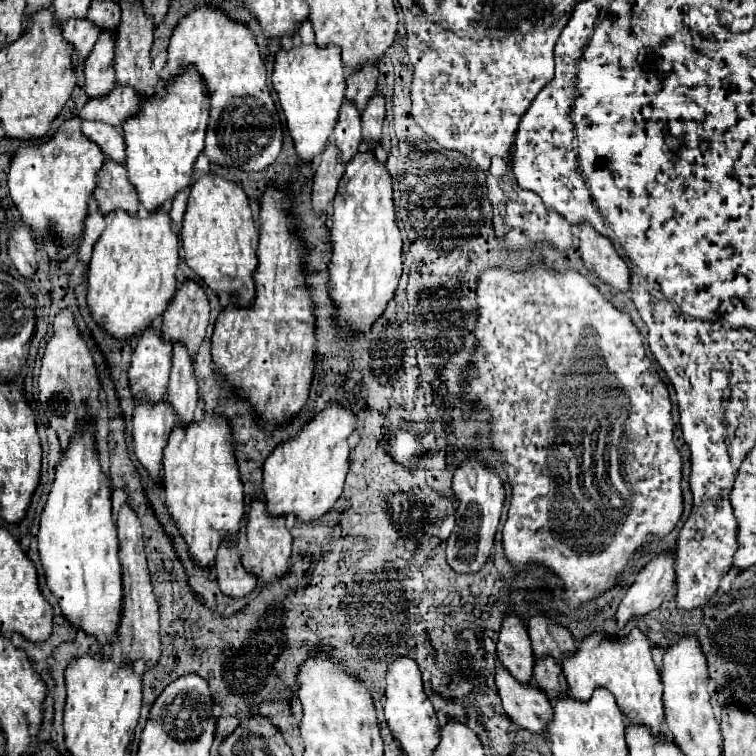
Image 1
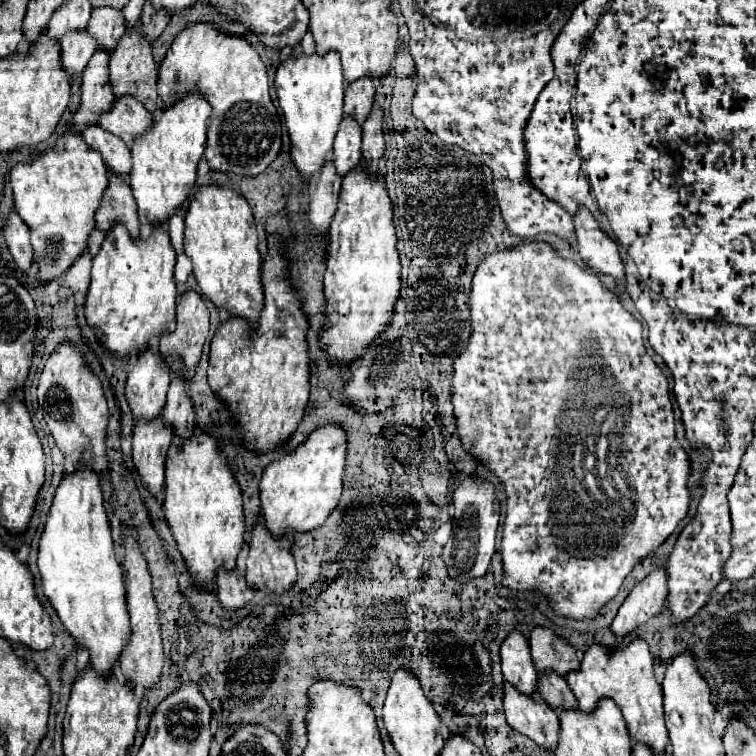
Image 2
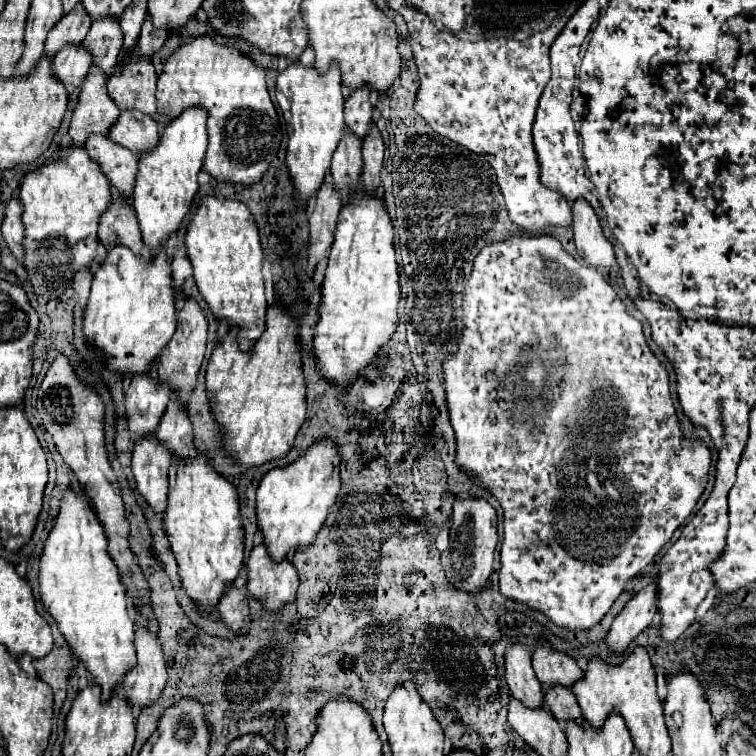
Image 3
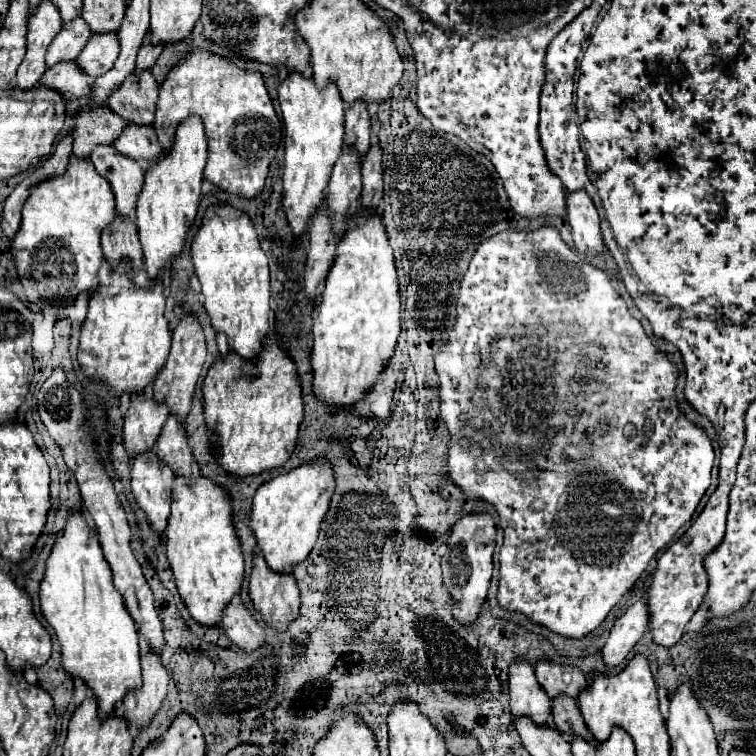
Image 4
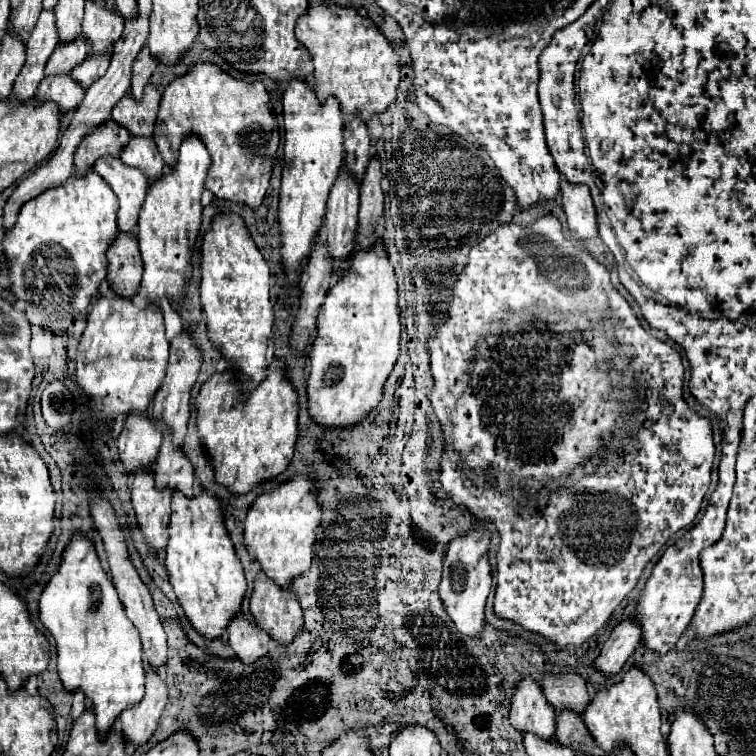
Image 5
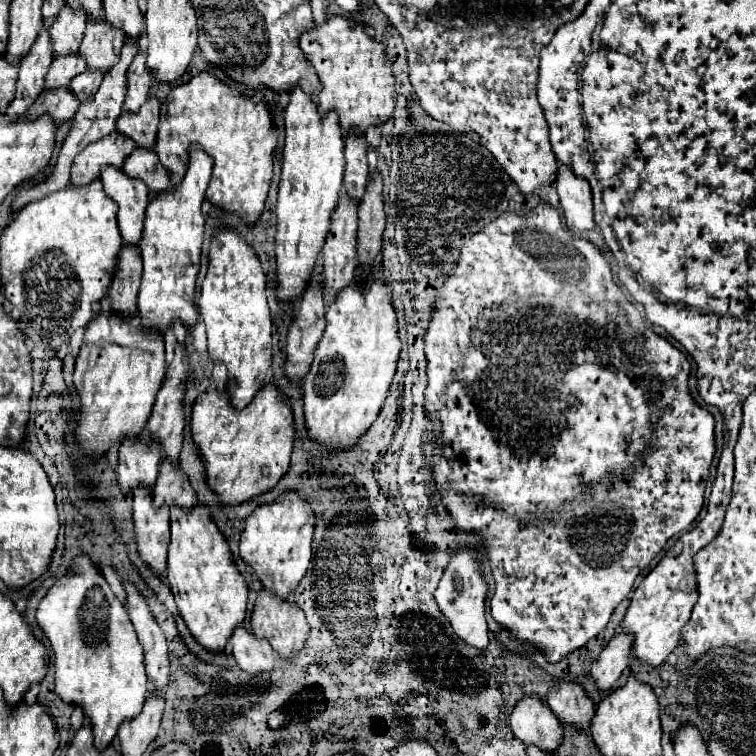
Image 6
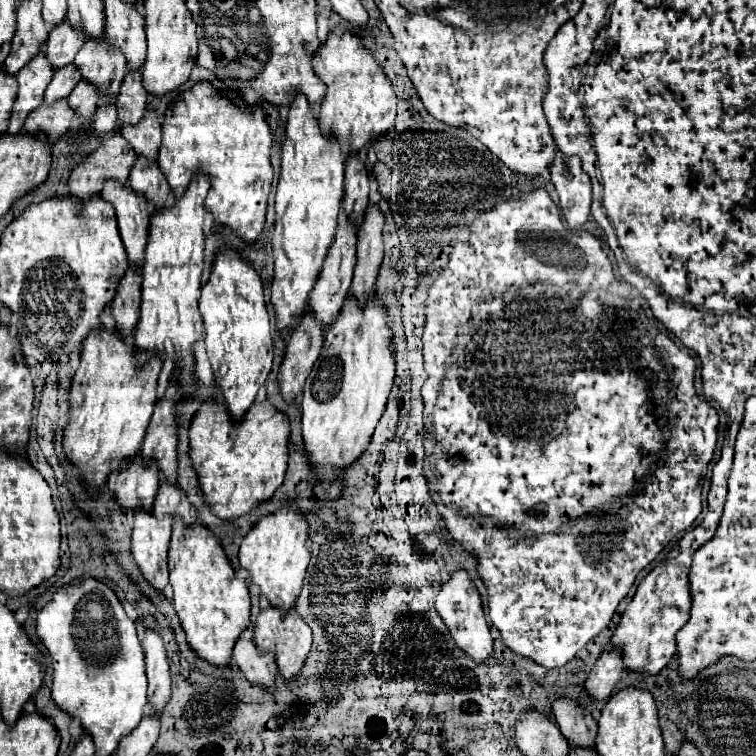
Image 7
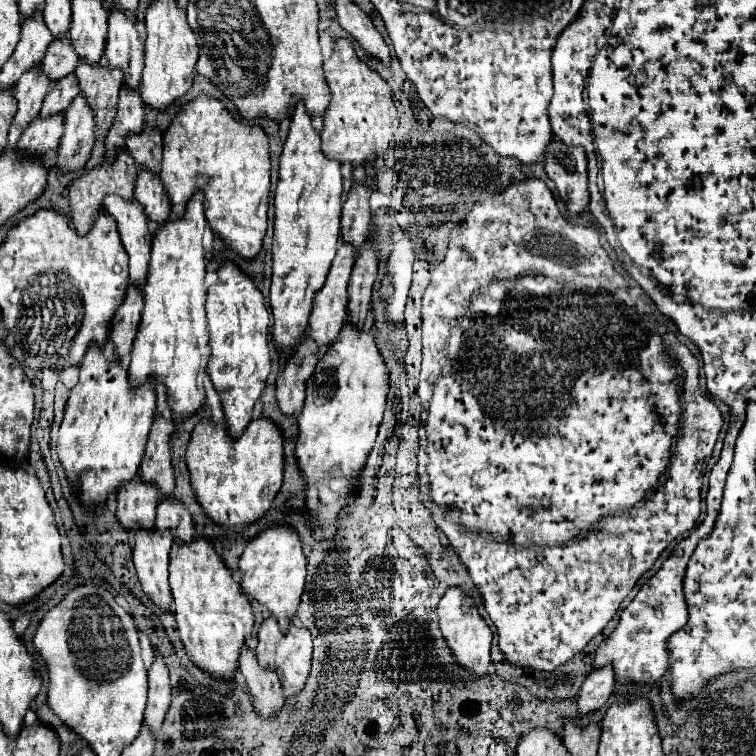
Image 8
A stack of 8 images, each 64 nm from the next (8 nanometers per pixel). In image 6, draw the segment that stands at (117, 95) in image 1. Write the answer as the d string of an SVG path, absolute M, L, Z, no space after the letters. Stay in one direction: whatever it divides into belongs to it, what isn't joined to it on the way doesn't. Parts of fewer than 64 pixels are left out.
M136 146L134 152L126 158L124 170L132 178L144 180L150 192L160 192L170 186L168 170L160 164L156 150L142 150L140 146Z

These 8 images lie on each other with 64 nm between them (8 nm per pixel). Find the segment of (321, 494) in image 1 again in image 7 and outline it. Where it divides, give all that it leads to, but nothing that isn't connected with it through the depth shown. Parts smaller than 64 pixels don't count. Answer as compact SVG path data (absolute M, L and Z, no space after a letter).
M280 508L278 514L260 518L240 544L240 566L250 570L252 582L260 586L260 594L272 606L278 606L284 612L292 608L306 576L306 568L310 562L310 550L306 546L308 532L310 526L304 514L298 514L298 510Z

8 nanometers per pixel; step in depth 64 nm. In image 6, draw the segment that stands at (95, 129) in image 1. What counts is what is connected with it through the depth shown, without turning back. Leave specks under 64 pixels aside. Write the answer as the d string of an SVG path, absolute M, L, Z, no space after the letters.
M104 166L102 184L106 194L120 206L118 208L118 228L124 242L138 244L142 236L144 210L148 206L148 188L140 178L130 178L122 168Z

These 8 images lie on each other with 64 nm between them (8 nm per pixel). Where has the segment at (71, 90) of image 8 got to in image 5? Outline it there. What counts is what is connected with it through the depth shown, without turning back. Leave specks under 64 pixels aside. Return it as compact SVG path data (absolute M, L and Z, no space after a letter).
M82 34L74 42L58 42L54 54L50 56L50 62L46 64L46 76L70 72L76 64L80 64L86 58L86 54L88 50Z

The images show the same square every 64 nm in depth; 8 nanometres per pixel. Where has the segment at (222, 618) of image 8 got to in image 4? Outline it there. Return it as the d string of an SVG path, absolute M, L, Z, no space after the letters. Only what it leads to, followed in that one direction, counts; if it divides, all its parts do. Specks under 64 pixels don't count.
M198 474L194 480L174 476L172 514L164 536L178 592L192 618L208 626L218 624L224 606L240 592L244 580L244 556L234 526L230 494L204 474Z

